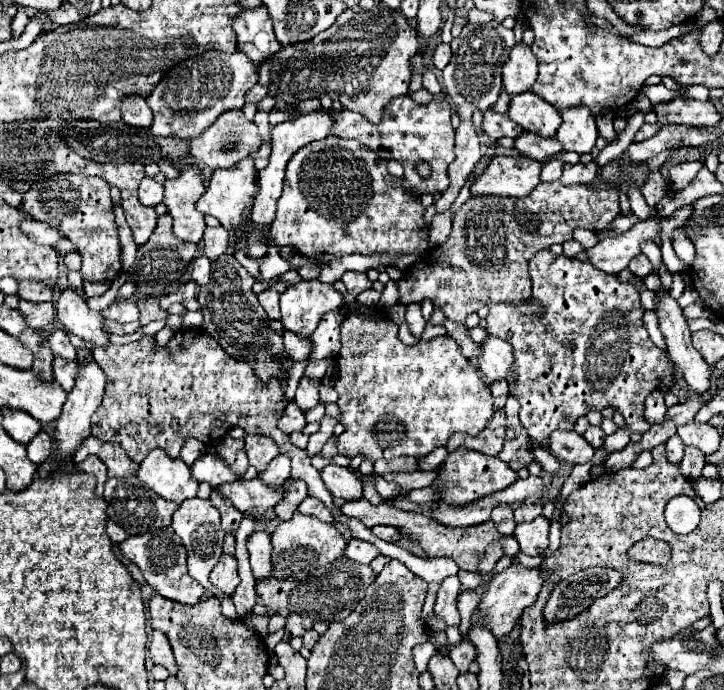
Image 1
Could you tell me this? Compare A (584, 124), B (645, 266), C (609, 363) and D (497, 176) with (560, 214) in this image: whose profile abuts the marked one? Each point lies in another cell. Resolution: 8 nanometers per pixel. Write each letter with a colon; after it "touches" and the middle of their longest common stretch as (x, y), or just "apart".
A: apart
B: apart
C: touches (530, 280)
D: touches (507, 196)

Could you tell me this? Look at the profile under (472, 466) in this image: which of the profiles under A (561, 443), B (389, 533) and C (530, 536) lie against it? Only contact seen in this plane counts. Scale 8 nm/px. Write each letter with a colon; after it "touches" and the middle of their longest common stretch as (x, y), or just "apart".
A: apart
B: apart
C: apart

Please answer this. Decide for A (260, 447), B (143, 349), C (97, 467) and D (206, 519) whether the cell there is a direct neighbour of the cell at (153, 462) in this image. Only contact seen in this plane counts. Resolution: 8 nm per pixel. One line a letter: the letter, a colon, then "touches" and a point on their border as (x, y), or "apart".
A: apart
B: touches (163, 451)
C: apart
D: touches (186, 499)

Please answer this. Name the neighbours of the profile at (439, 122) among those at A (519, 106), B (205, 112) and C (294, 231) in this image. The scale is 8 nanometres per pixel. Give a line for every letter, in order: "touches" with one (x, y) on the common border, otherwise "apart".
A: apart
B: apart
C: touches (359, 143)

